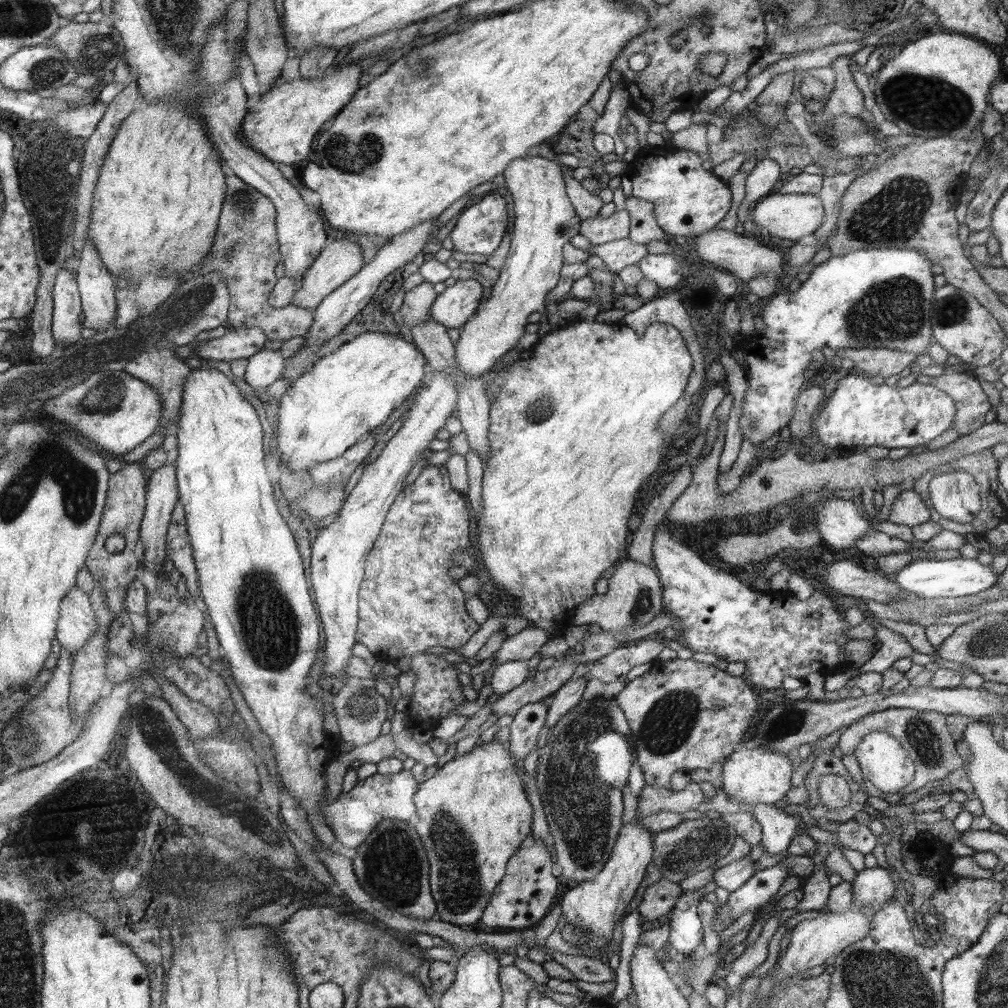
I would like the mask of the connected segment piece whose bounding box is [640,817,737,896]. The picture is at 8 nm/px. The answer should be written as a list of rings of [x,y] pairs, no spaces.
[[[705,818],[700,820],[683,820],[670,830],[655,834],[655,856],[651,866],[647,868],[647,879],[644,888],[640,888],[640,896],[651,884],[657,880],[672,880],[680,882],[701,870],[712,867],[720,858],[724,858],[731,851],[736,831],[726,824],[722,818]]]

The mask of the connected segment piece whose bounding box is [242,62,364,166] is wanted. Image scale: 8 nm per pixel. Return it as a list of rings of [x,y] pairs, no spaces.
[[[351,63],[346,66],[336,66],[326,76],[314,80],[297,78],[278,84],[263,92],[261,97],[248,104],[248,116],[244,118],[243,136],[247,144],[255,148],[262,156],[276,164],[298,166],[300,160],[306,160],[312,152],[314,136],[320,126],[336,116],[342,106],[347,106],[358,94],[360,78],[364,70],[362,65]]]

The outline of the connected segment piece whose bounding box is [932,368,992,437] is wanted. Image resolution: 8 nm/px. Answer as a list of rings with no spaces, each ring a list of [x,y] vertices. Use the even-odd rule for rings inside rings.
[[[943,368],[942,376],[934,378],[932,385],[948,393],[956,405],[956,414],[951,428],[960,437],[971,434],[984,424],[986,412],[992,408],[988,396],[972,374],[954,372],[952,368]]]

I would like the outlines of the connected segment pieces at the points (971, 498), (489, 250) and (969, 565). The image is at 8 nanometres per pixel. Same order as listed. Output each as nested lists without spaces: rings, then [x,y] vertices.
[[[950,471],[930,479],[929,492],[934,510],[941,518],[971,522],[981,509],[981,487],[968,471]]]
[[[498,192],[498,194],[488,194],[484,198],[478,198],[464,208],[457,216],[456,224],[449,234],[454,244],[453,249],[464,254],[490,256],[500,246],[502,239],[508,235],[505,205],[503,194]]]
[[[953,558],[944,560],[916,559],[895,575],[898,587],[920,598],[960,598],[982,593],[998,585],[1000,574],[992,571],[990,564],[984,565],[976,559]]]

